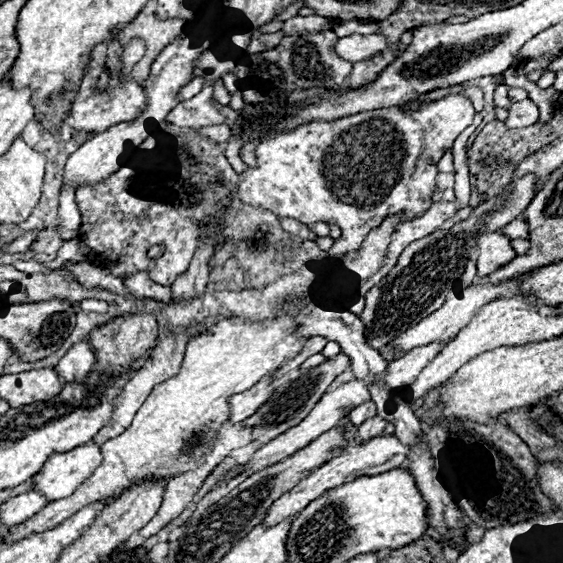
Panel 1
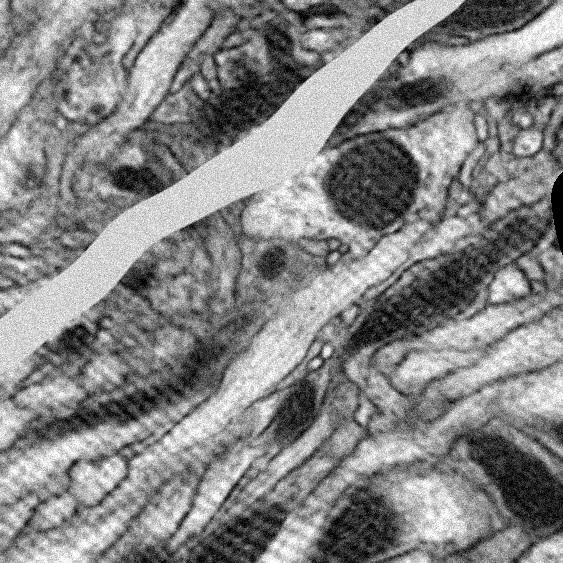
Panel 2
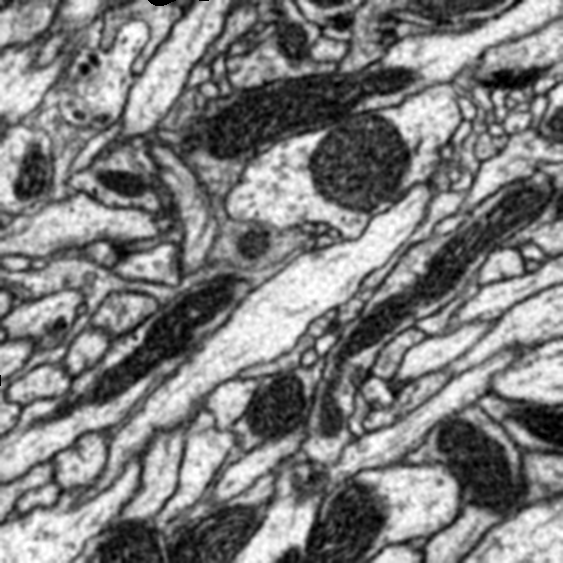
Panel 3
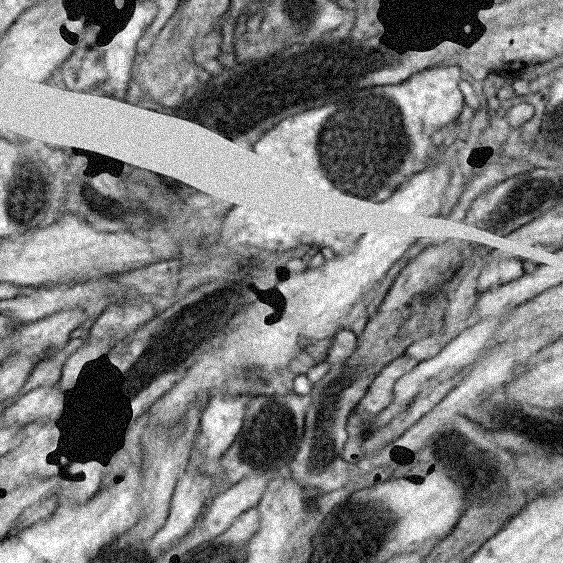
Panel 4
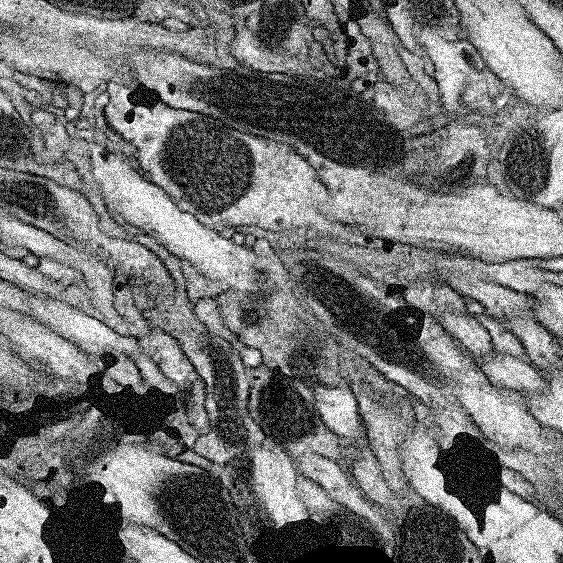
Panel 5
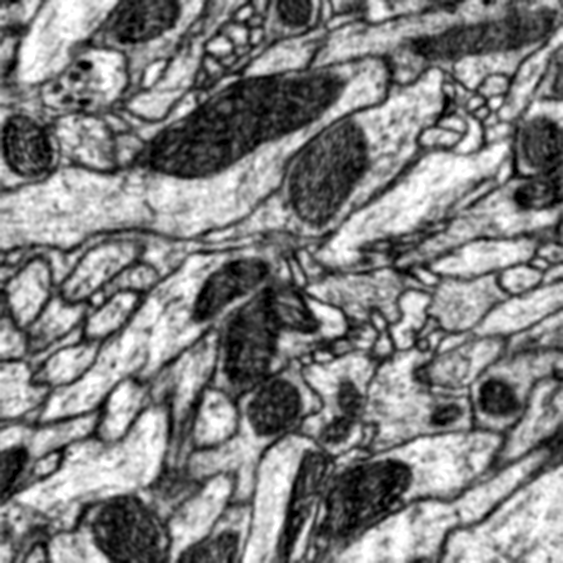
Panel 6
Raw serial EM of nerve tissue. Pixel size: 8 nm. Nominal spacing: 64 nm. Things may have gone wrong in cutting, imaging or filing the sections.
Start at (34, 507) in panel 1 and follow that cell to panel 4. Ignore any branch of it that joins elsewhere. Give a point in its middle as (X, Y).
(37, 513)

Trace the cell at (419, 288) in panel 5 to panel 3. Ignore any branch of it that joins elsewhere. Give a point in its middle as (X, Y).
(121, 312)

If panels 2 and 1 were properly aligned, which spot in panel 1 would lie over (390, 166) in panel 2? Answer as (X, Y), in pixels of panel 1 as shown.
(381, 143)

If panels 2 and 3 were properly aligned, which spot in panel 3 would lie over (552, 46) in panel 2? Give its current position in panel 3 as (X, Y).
(531, 31)

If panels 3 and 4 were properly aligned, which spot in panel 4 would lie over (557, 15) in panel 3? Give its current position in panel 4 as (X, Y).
(560, 4)

